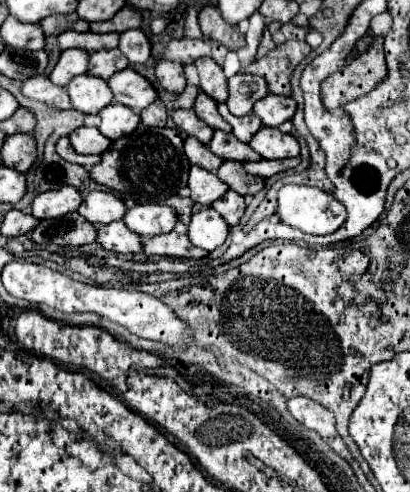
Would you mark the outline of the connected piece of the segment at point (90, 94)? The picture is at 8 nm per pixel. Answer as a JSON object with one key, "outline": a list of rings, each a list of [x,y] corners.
{"outline":[[[79,75],[67,87],[67,93],[73,101],[73,109],[83,113],[99,113],[113,101],[113,93],[105,79],[97,79],[97,75]]]}

